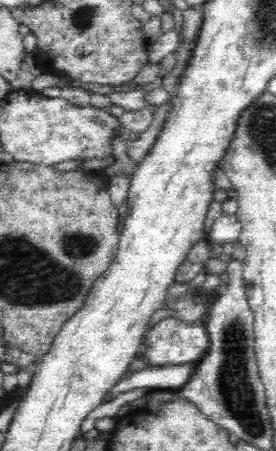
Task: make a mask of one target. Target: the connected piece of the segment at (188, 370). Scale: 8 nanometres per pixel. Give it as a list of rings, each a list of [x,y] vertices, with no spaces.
[[[199,361],[175,366],[151,366],[145,370],[138,370],[131,378],[124,378],[119,384],[110,388],[104,402],[115,398],[121,392],[136,390],[136,388],[153,388],[158,391],[178,392],[184,387],[192,376],[195,376]]]

